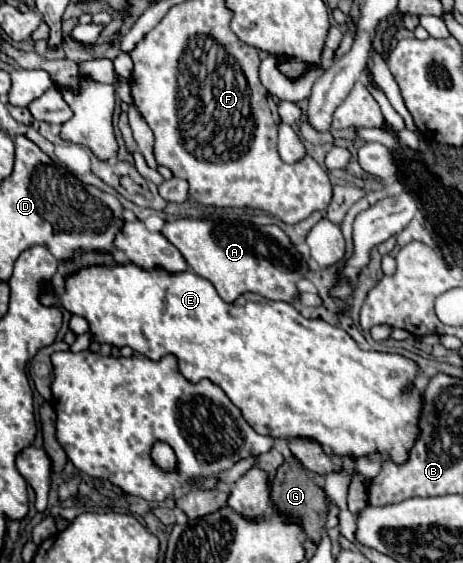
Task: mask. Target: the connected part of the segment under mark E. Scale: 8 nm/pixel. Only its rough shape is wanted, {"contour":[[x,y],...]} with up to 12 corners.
{"contour":[[87,267],[99,343],[207,377],[269,437],[405,463],[419,365],[183,271]]}

